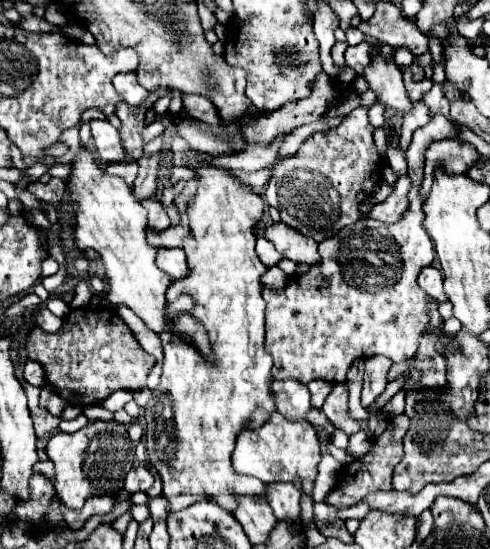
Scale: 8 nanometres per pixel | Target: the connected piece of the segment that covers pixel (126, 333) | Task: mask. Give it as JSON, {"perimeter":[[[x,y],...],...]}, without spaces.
{"perimeter":[[[78,308],[84,312],[78,312],[78,316],[68,316],[64,318],[64,326],[62,330],[48,334],[40,328],[32,328],[28,332],[28,340],[26,340],[26,348],[28,348],[28,358],[38,362],[44,368],[46,380],[52,386],[52,390],[68,404],[72,406],[80,406],[86,408],[90,404],[98,404],[102,400],[106,400],[112,392],[116,390],[140,390],[146,388],[146,378],[152,370],[152,366],[156,364],[156,358],[152,354],[148,354],[138,340],[134,338],[134,334],[130,332],[130,328],[124,324],[124,320],[116,314],[116,310],[110,308]]]}

